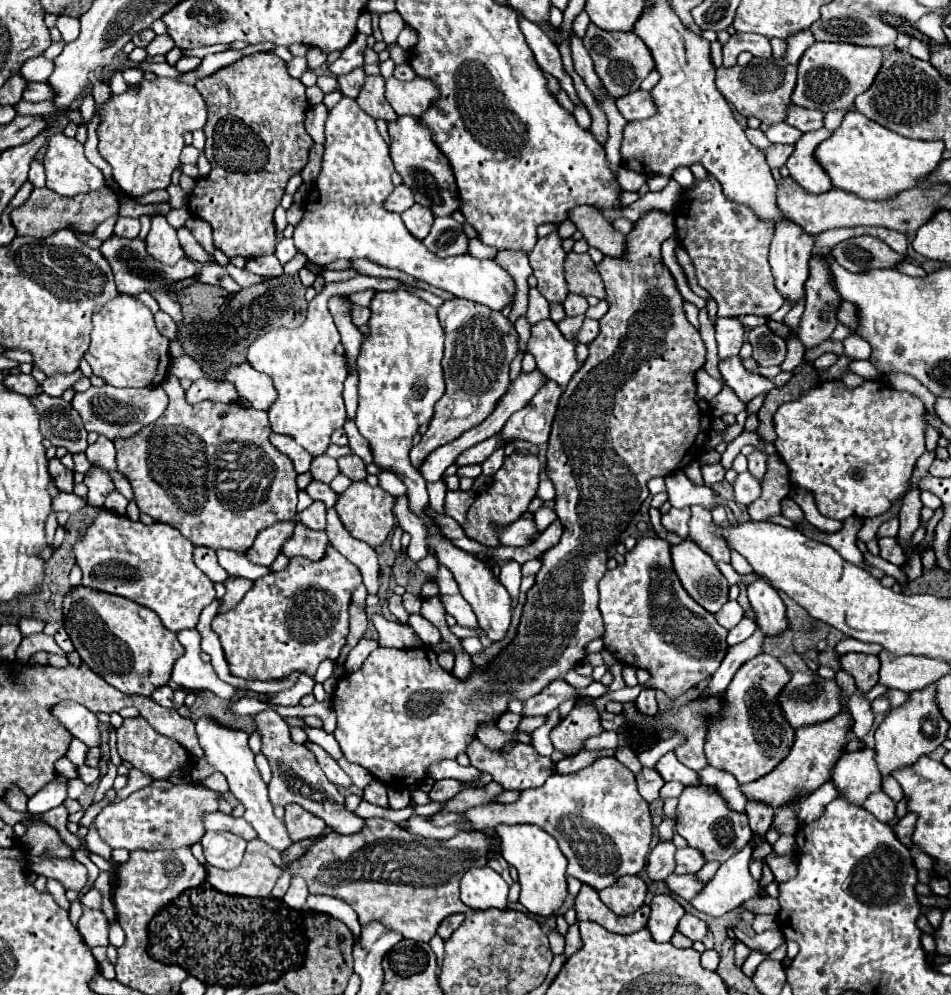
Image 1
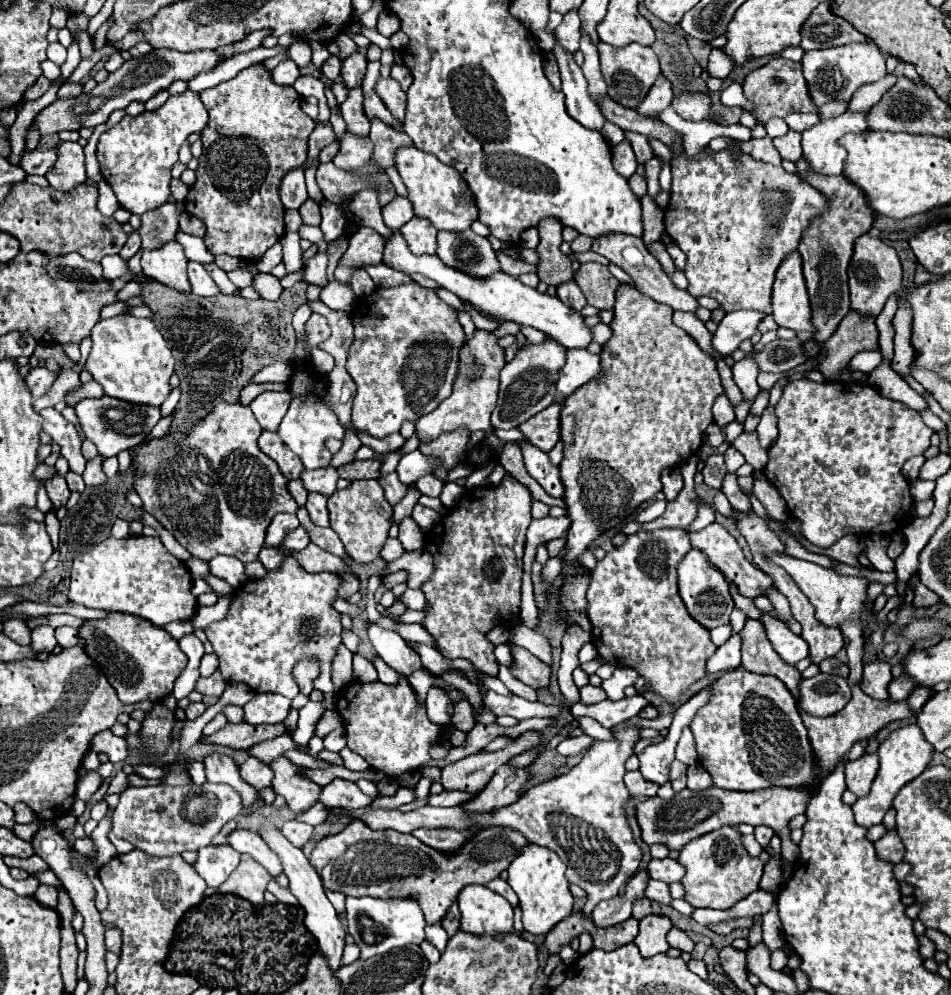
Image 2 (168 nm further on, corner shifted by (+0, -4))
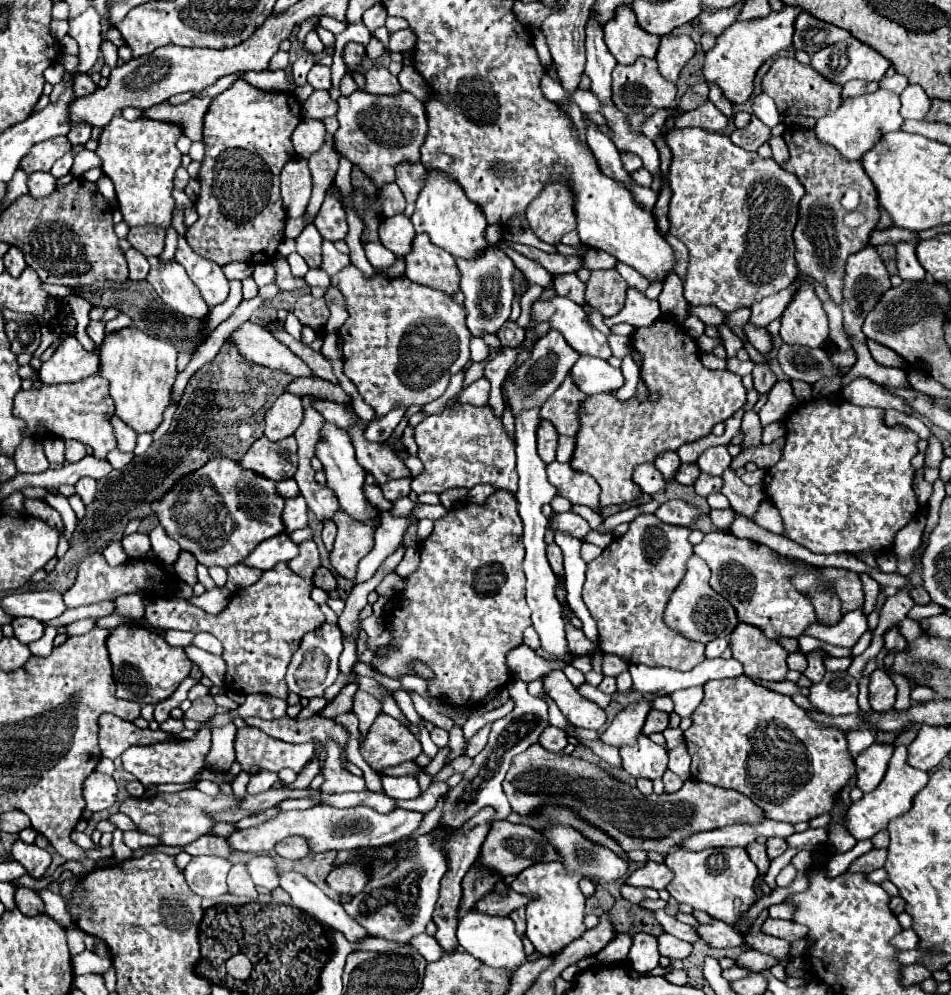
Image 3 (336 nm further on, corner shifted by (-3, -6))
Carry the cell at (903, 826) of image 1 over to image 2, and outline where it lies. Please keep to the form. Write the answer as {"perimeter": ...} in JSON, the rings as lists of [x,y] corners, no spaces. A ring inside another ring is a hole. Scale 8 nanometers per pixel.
{"perimeter":[[[890,829],[882,839],[876,841],[876,851],[882,859],[890,861],[890,863],[900,863],[902,855],[906,853],[906,849],[902,847],[902,839],[898,839],[898,831]]]}

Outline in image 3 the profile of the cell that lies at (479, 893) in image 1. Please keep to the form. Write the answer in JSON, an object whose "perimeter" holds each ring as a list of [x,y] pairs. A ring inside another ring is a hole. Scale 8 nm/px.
{"perimeter":[[[469,911],[459,921],[457,939],[459,939],[459,947],[463,947],[477,961],[481,961],[483,965],[489,965],[489,967],[505,969],[509,975],[517,967],[521,967],[521,963],[527,961],[521,937],[515,933],[515,925],[513,925],[513,921],[509,917],[491,917],[491,915]]]}

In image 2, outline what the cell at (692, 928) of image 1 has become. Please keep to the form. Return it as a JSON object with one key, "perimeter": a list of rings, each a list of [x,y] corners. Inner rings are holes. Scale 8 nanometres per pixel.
{"perimeter":[[[672,927],[666,939],[668,939],[668,943],[670,943],[672,947],[676,947],[676,949],[680,949],[680,951],[692,951],[692,947],[694,947],[694,941],[686,935],[686,931],[682,931],[682,929],[678,929],[678,927]]]}

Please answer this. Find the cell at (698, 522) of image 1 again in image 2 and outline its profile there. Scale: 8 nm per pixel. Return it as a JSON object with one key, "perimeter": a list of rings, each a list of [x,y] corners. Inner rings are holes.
{"perimeter":[[[712,523],[712,525],[704,527],[702,531],[694,531],[694,533],[690,533],[690,541],[692,541],[692,547],[700,549],[700,551],[724,573],[724,577],[726,577],[728,581],[732,581],[732,583],[738,585],[738,589],[740,589],[740,593],[742,593],[744,597],[750,597],[750,599],[752,599],[752,597],[756,597],[756,595],[762,595],[762,591],[764,591],[766,587],[772,587],[772,579],[770,579],[764,571],[756,569],[756,567],[744,557],[744,553],[742,553],[742,549],[740,549],[740,545],[736,543],[736,539],[734,539],[722,525]]]}

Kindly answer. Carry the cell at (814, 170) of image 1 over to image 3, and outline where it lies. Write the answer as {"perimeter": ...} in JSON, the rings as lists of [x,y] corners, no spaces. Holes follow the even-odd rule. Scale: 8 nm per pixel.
{"perimeter":[[[879,89],[869,95],[857,95],[857,97],[847,97],[839,109],[829,113],[827,117],[819,119],[815,125],[815,133],[819,141],[833,145],[845,159],[861,159],[865,151],[873,149],[873,145],[889,131],[899,131],[903,117],[899,115],[899,95]]]}

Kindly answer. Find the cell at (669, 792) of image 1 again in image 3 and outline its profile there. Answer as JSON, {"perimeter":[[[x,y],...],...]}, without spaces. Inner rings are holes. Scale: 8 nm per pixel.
{"perimeter":[[[683,743],[675,749],[669,749],[669,769],[677,773],[681,779],[689,779],[689,763],[691,759]]]}

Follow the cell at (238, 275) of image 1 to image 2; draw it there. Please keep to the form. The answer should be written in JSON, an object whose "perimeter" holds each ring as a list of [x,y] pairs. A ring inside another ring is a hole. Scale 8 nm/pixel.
{"perimeter":[[[258,273],[258,275],[254,275],[252,287],[254,287],[254,291],[260,293],[260,297],[270,299],[270,301],[276,301],[280,297],[280,293],[282,293],[280,279],[274,277],[274,275],[270,275],[270,273]]]}

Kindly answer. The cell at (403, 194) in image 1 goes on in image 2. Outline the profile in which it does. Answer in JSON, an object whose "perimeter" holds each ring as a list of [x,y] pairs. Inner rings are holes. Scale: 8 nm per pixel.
{"perimeter":[[[394,195],[394,199],[382,207],[382,217],[390,229],[400,229],[406,221],[410,221],[414,217],[410,199],[404,195]]]}

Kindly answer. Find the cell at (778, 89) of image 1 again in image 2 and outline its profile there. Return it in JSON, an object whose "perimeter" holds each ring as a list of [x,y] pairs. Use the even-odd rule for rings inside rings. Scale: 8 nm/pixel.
{"perimeter":[[[772,57],[770,63],[750,71],[742,87],[744,87],[746,99],[752,103],[752,117],[762,125],[774,117],[784,119],[790,113],[816,113],[818,111],[818,107],[810,101],[800,63],[794,63],[782,57]]]}

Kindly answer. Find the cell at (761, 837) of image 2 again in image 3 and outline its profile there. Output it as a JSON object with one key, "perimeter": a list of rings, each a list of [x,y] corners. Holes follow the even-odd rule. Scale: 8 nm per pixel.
{"perimeter":[[[775,837],[767,841],[767,857],[769,859],[775,859],[777,855],[781,855],[785,851],[787,851],[787,841],[781,841],[781,839],[775,839]]]}

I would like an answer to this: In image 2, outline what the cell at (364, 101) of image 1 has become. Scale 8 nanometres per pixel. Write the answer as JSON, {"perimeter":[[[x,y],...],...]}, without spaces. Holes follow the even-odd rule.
{"perimeter":[[[370,119],[370,139],[374,141],[374,159],[376,163],[386,169],[394,165],[394,153],[398,147],[402,145],[410,145],[412,139],[396,129],[396,127],[388,127],[388,123],[382,123],[380,119]]]}

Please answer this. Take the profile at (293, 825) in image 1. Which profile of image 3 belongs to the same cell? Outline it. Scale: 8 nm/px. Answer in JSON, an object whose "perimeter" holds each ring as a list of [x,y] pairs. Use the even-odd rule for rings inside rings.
{"perimeter":[[[287,837],[283,841],[279,841],[275,845],[275,853],[285,857],[285,859],[303,859],[309,849],[307,849],[307,841],[301,837]]]}

